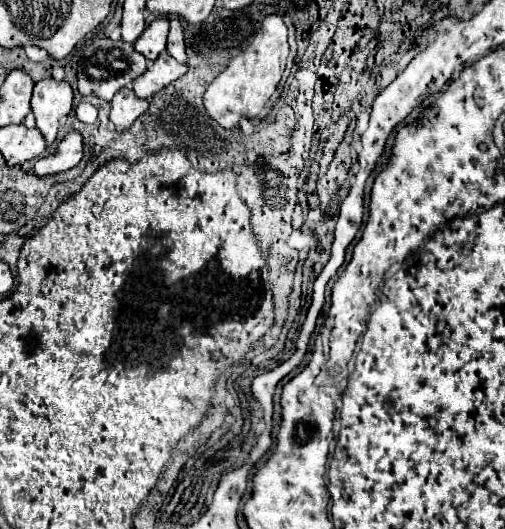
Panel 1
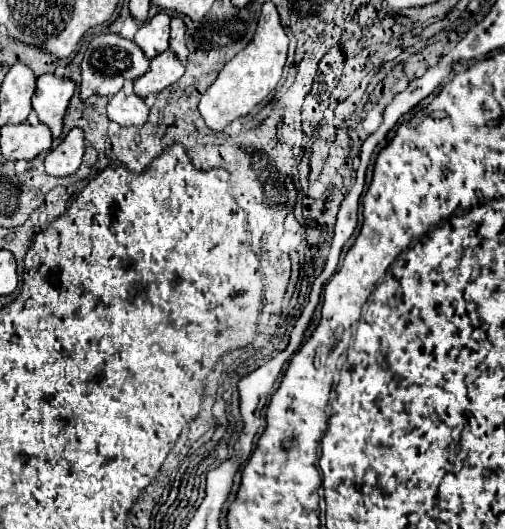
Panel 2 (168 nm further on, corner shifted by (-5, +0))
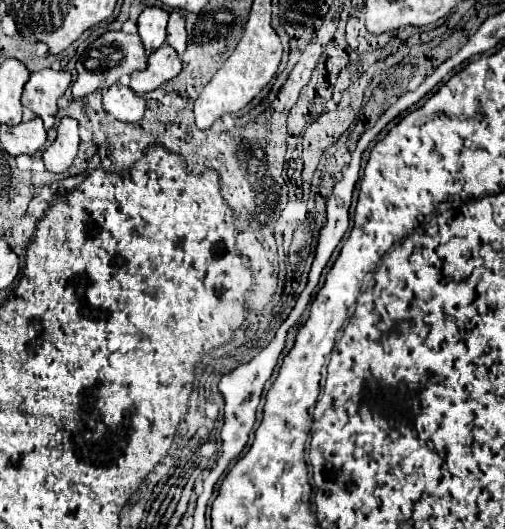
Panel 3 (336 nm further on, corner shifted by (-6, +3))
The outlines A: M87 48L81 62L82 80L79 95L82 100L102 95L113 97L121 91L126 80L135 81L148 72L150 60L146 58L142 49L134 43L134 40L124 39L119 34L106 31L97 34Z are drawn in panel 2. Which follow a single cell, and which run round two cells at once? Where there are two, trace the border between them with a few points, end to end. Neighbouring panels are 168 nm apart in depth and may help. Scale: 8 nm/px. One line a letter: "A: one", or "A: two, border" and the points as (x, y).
A: one

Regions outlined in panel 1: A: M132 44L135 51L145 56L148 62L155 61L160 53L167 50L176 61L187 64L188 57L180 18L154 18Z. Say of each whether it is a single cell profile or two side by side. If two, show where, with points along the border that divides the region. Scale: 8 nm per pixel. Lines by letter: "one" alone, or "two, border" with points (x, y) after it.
A: two, border (169, 19), (165, 43), (166, 49)

